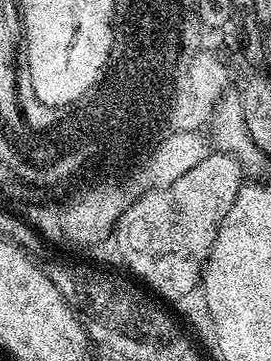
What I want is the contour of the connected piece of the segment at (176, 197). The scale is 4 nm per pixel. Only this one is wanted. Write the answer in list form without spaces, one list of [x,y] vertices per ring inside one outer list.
[[[215,151],[204,158],[201,167],[183,176],[165,192],[146,197],[135,211],[122,219],[122,252],[126,252],[130,264],[159,292],[180,292],[166,294],[171,297],[190,292],[202,257],[215,241],[221,222],[236,202],[237,192],[244,183],[242,172],[244,168],[238,163],[237,156]]]

